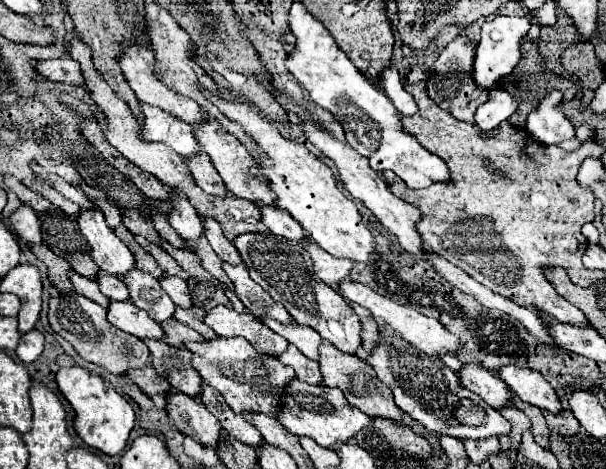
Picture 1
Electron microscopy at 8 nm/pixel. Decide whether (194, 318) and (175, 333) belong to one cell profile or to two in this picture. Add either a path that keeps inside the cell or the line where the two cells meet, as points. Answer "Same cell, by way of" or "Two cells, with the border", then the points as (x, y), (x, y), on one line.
Two cells, with the border (174, 317), (178, 322), (182, 322), (188, 328), (201, 334), (205, 340)

